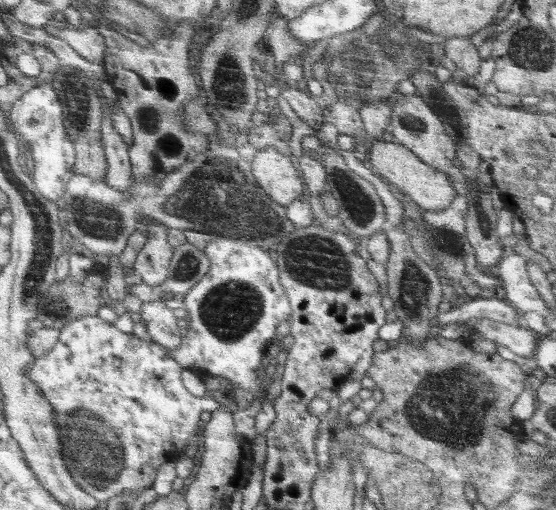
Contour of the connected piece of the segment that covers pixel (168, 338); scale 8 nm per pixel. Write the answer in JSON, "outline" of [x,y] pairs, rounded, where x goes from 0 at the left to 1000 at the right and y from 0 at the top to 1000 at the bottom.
{"outline":[[[293,590],[263,592],[245,631],[252,647],[263,647],[275,671],[299,676],[313,686],[329,661],[329,647],[320,641],[320,624]]]}

